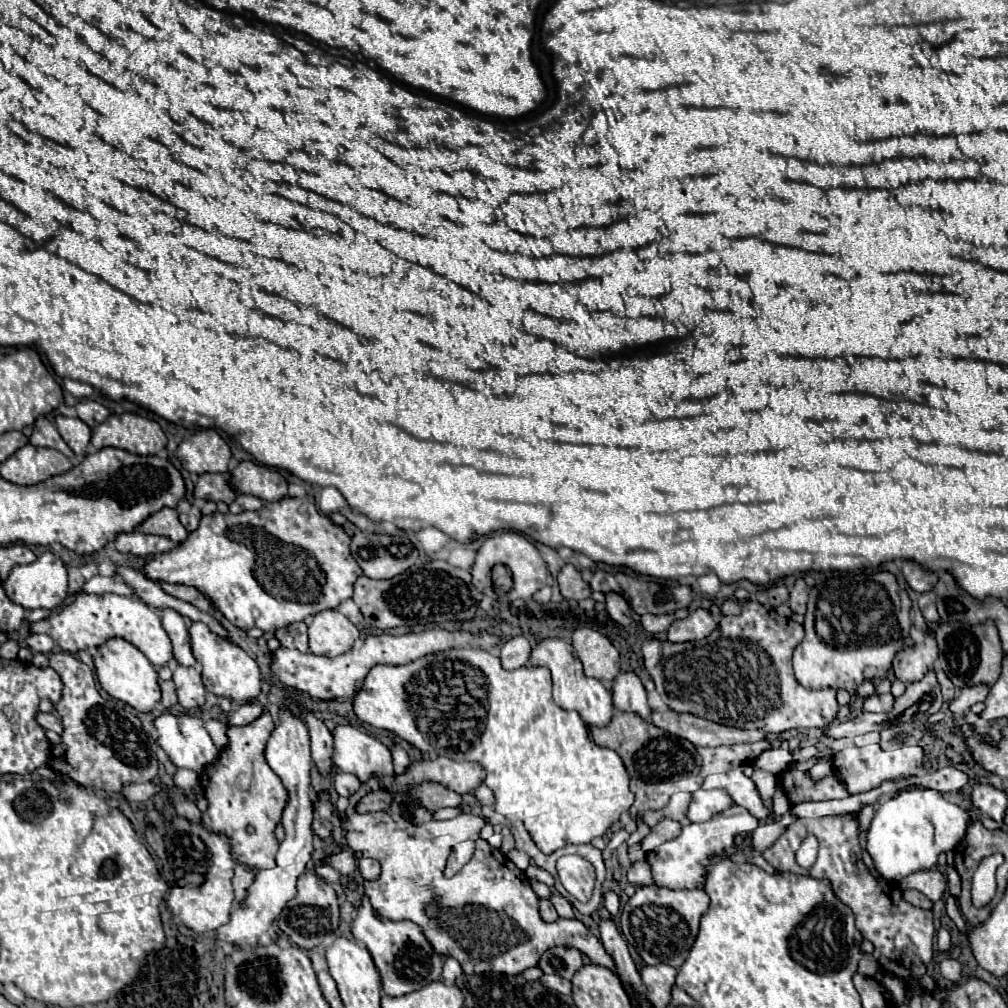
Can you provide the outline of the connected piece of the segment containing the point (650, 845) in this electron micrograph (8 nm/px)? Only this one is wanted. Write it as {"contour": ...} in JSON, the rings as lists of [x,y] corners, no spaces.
{"contour":[[[662,820],[654,828],[650,828],[650,832],[642,838],[640,846],[642,846],[644,852],[652,852],[652,850],[656,850],[656,846],[660,846],[660,844],[676,838],[676,834],[680,834],[680,830],[682,830],[682,826],[678,822],[674,822],[674,820]]]}

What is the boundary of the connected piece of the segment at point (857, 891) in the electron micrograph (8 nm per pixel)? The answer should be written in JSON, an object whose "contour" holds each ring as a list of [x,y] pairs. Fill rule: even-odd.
{"contour":[[[856,814],[848,816],[824,816],[824,820],[796,820],[786,828],[786,832],[770,846],[764,854],[766,862],[782,872],[804,874],[812,878],[828,878],[836,896],[848,904],[856,916],[856,926],[864,934],[866,940],[874,944],[874,958],[880,962],[886,974],[892,974],[900,980],[908,982],[908,998],[912,996],[916,976],[926,974],[926,964],[934,956],[934,922],[932,912],[914,908],[906,900],[894,900],[886,894],[880,882],[874,880],[870,870],[864,866],[862,848],[858,842],[858,820]],[[806,834],[814,834],[820,842],[818,858],[812,868],[804,870],[796,864],[796,850]]]}

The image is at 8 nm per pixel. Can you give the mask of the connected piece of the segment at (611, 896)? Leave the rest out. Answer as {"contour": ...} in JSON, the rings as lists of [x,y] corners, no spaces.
{"contour":[[[606,890],[604,892],[604,908],[612,914],[612,918],[616,918],[618,916],[618,896],[616,896],[616,892],[614,890]]]}

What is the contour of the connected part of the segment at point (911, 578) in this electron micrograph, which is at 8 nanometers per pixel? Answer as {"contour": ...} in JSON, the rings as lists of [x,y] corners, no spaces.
{"contour":[[[910,560],[902,562],[902,574],[904,574],[908,586],[914,592],[920,592],[920,594],[932,590],[936,586],[936,582],[938,582],[938,576],[934,572],[928,572],[928,570],[920,568],[918,564],[914,564]]]}

